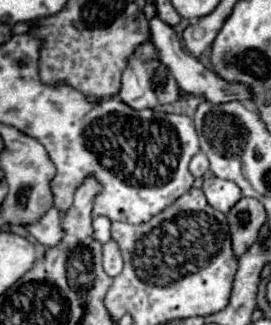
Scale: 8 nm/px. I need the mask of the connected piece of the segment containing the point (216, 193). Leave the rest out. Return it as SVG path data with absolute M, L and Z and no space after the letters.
M205 177L201 189L203 189L209 205L221 213L227 213L241 199L241 189L233 181Z

